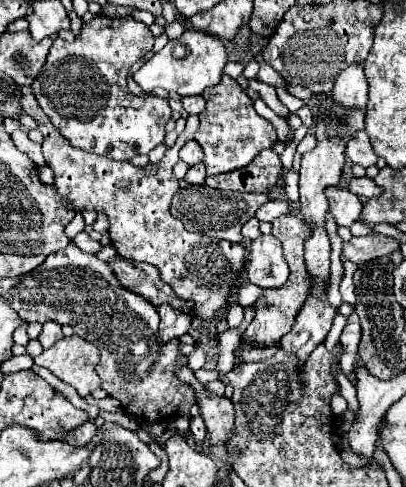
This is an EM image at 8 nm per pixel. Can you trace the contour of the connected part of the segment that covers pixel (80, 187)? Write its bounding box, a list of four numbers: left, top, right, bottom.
[22,87,246,321]

